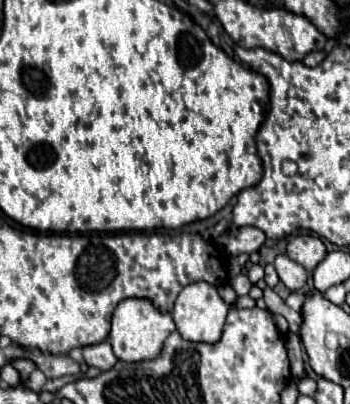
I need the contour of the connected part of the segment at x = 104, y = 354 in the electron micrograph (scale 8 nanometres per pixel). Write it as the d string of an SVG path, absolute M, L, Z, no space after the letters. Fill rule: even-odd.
M107 341L97 343L97 345L83 347L83 357L85 357L85 363L87 363L87 365L97 367L99 371L109 371L109 369L113 369L115 363L117 363L117 357L113 355L113 349L109 347Z

